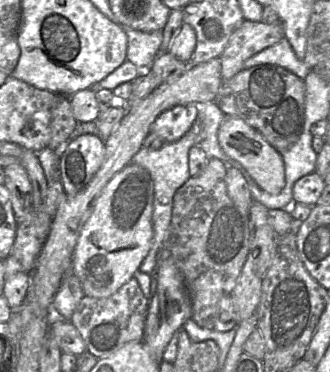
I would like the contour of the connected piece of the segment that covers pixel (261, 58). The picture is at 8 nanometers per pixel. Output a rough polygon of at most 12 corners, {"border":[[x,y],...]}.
{"border":[[286,37],[247,59],[243,70],[275,64],[301,79],[311,72]]}

